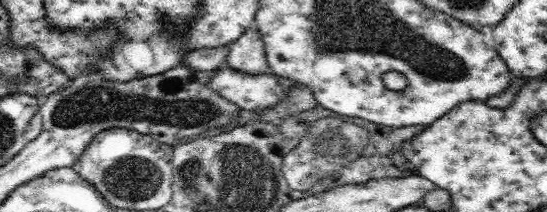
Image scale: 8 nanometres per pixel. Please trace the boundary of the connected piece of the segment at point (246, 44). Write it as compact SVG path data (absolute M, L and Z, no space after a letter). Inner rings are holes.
M255 25L247 28L246 32L230 45L225 66L251 75L271 73L261 37Z

